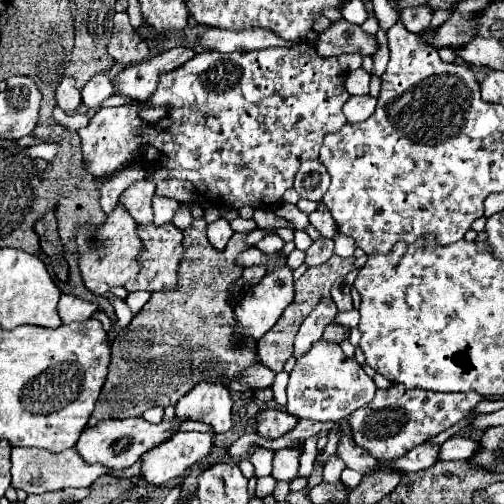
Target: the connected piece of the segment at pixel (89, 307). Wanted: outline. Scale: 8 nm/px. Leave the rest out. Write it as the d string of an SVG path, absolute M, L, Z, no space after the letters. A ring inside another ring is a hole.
M61 296L59 300L59 316L63 318L63 324L75 322L75 320L89 320L93 314L99 312L99 306L93 302L85 302L77 296Z

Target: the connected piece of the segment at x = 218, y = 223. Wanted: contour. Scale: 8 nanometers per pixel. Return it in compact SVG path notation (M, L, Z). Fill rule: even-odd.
M219 218L207 226L207 238L209 238L211 246L217 250L225 250L231 236L233 236L233 230L231 230L229 222L223 218Z

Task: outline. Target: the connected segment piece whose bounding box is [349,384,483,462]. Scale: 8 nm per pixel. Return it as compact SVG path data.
M393 384L389 390L377 390L375 398L367 406L355 410L355 414L351 414L349 418L349 424L353 430L353 438L359 446L369 450L373 458L391 462L407 454L407 450L427 442L429 438L457 424L481 400L483 396L475 392L445 394L445 392L431 392L419 388L407 390L405 386Z

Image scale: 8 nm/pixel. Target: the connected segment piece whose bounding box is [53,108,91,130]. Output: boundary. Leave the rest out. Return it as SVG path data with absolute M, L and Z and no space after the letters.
M55 108L55 120L59 122L59 124L63 124L65 128L69 128L69 130L81 130L81 128L85 128L87 124L89 124L89 120L91 120L91 114L65 114L65 112L61 112L59 108Z

